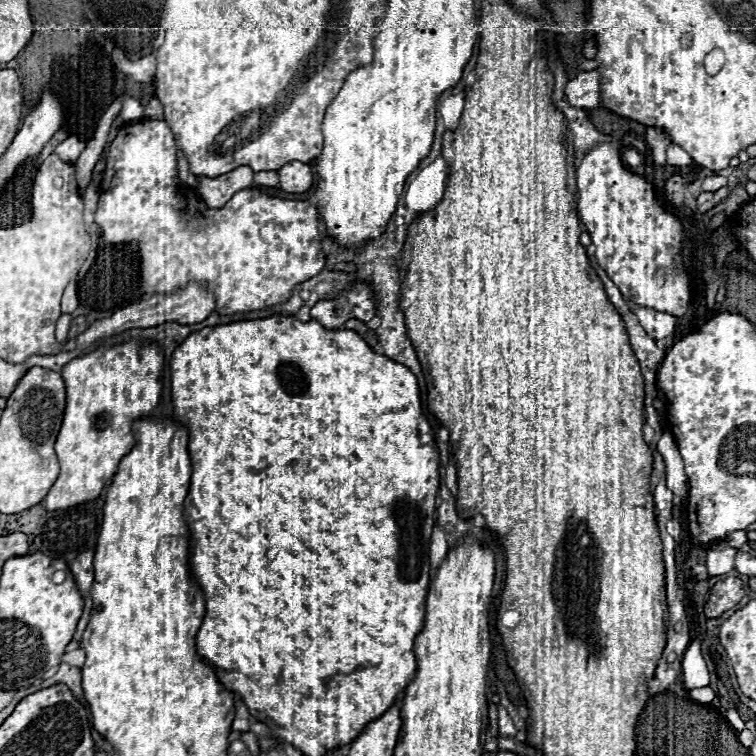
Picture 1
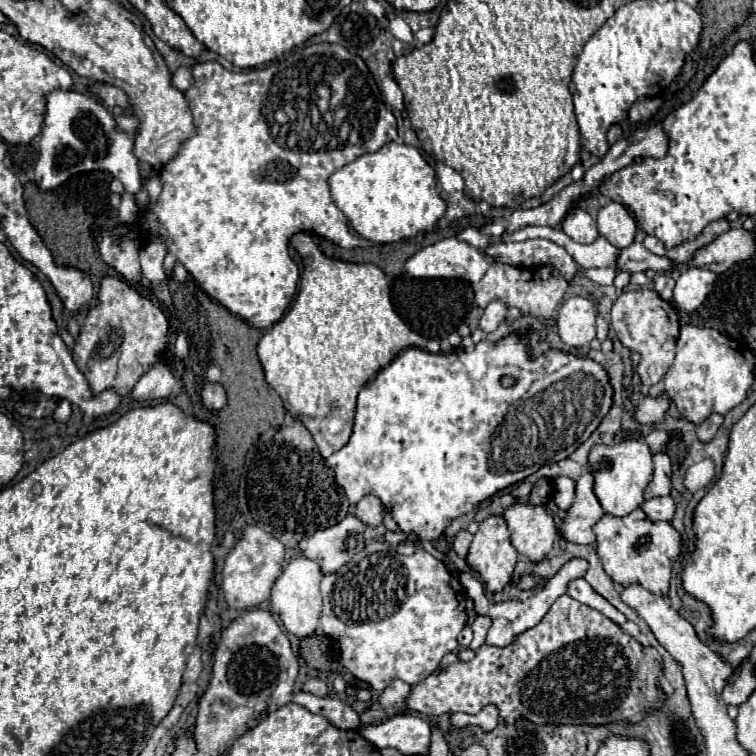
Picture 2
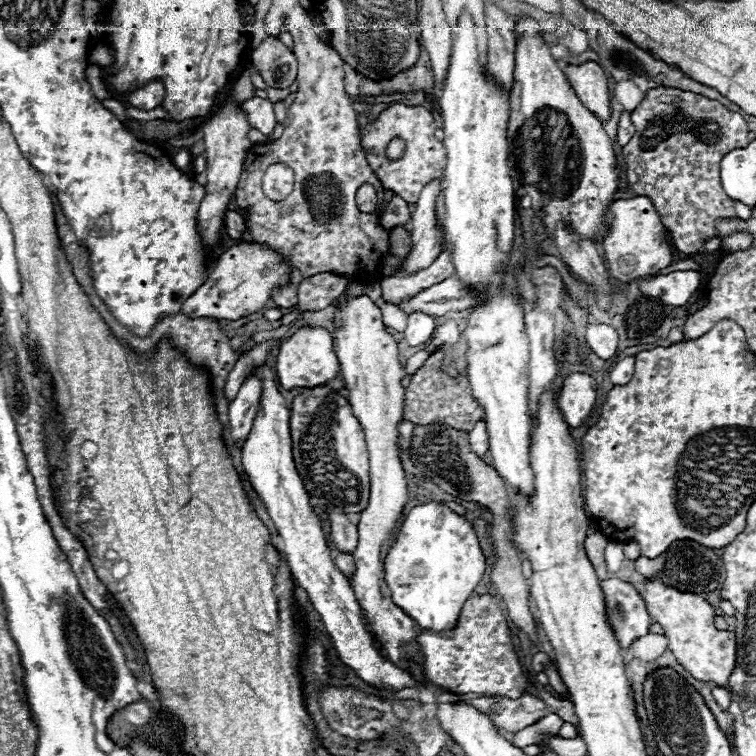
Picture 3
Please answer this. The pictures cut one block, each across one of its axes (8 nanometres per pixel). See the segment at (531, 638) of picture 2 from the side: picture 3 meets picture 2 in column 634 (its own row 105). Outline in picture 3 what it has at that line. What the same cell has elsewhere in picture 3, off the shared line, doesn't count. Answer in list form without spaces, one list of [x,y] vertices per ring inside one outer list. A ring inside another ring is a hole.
[[[660,86],[646,92],[646,98],[642,100],[642,104],[632,110],[632,122],[636,126],[636,134],[622,148],[622,154],[626,158],[628,188],[652,200],[664,226],[672,236],[672,242],[680,252],[684,254],[700,252],[704,246],[704,240],[716,236],[716,228],[714,228],[716,218],[736,218],[732,200],[724,192],[720,182],[720,162],[728,152],[750,144],[748,126],[744,118],[736,112],[726,110],[716,100],[708,100],[704,96],[684,92],[678,88]]]

